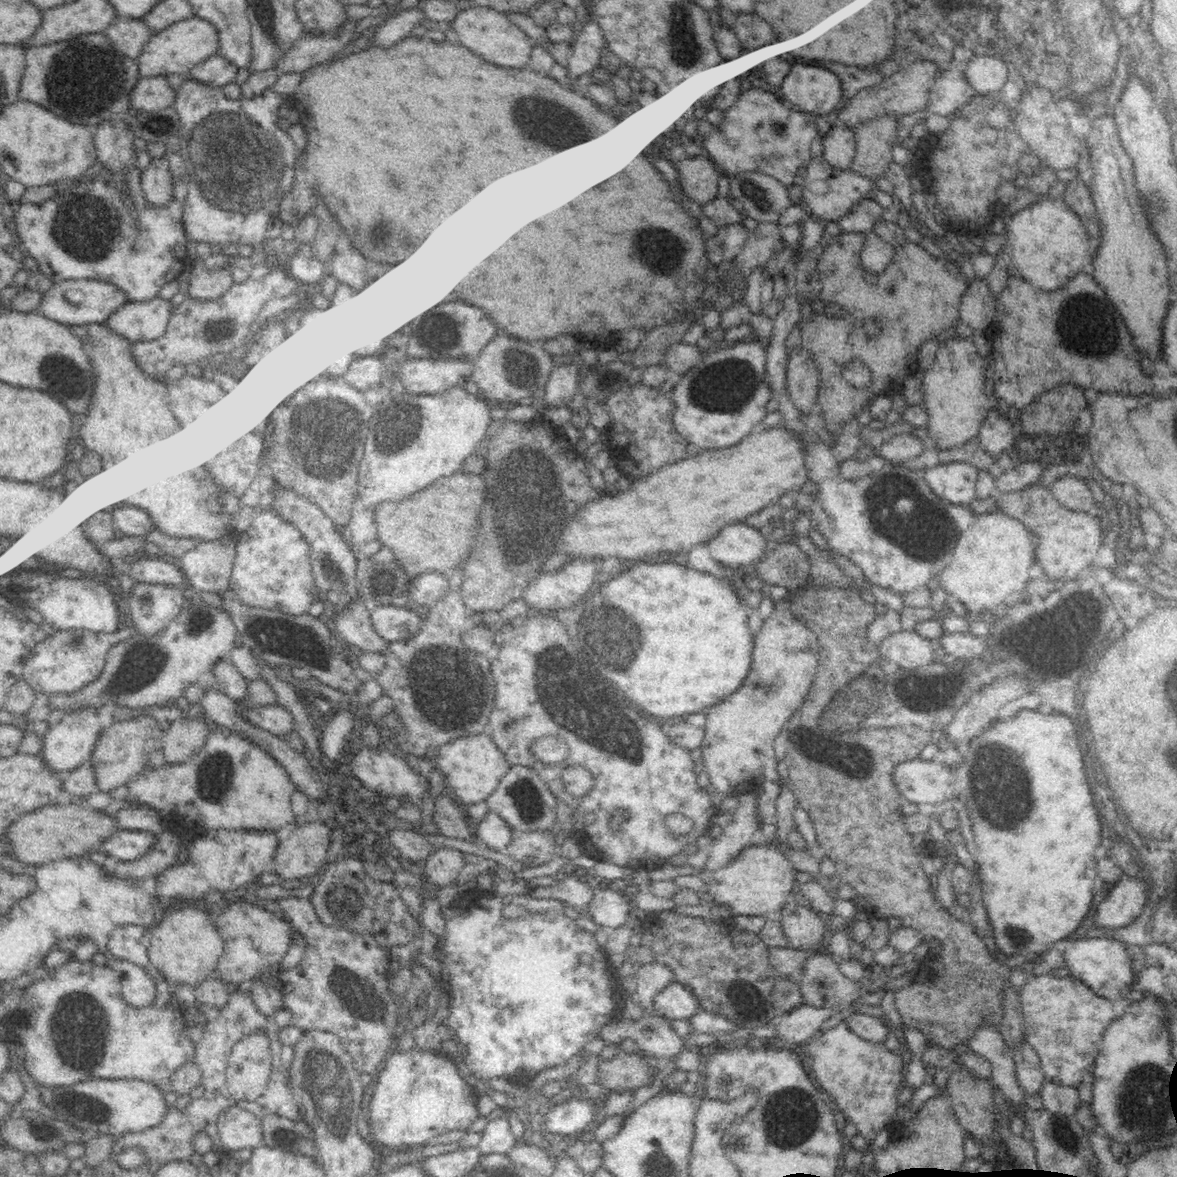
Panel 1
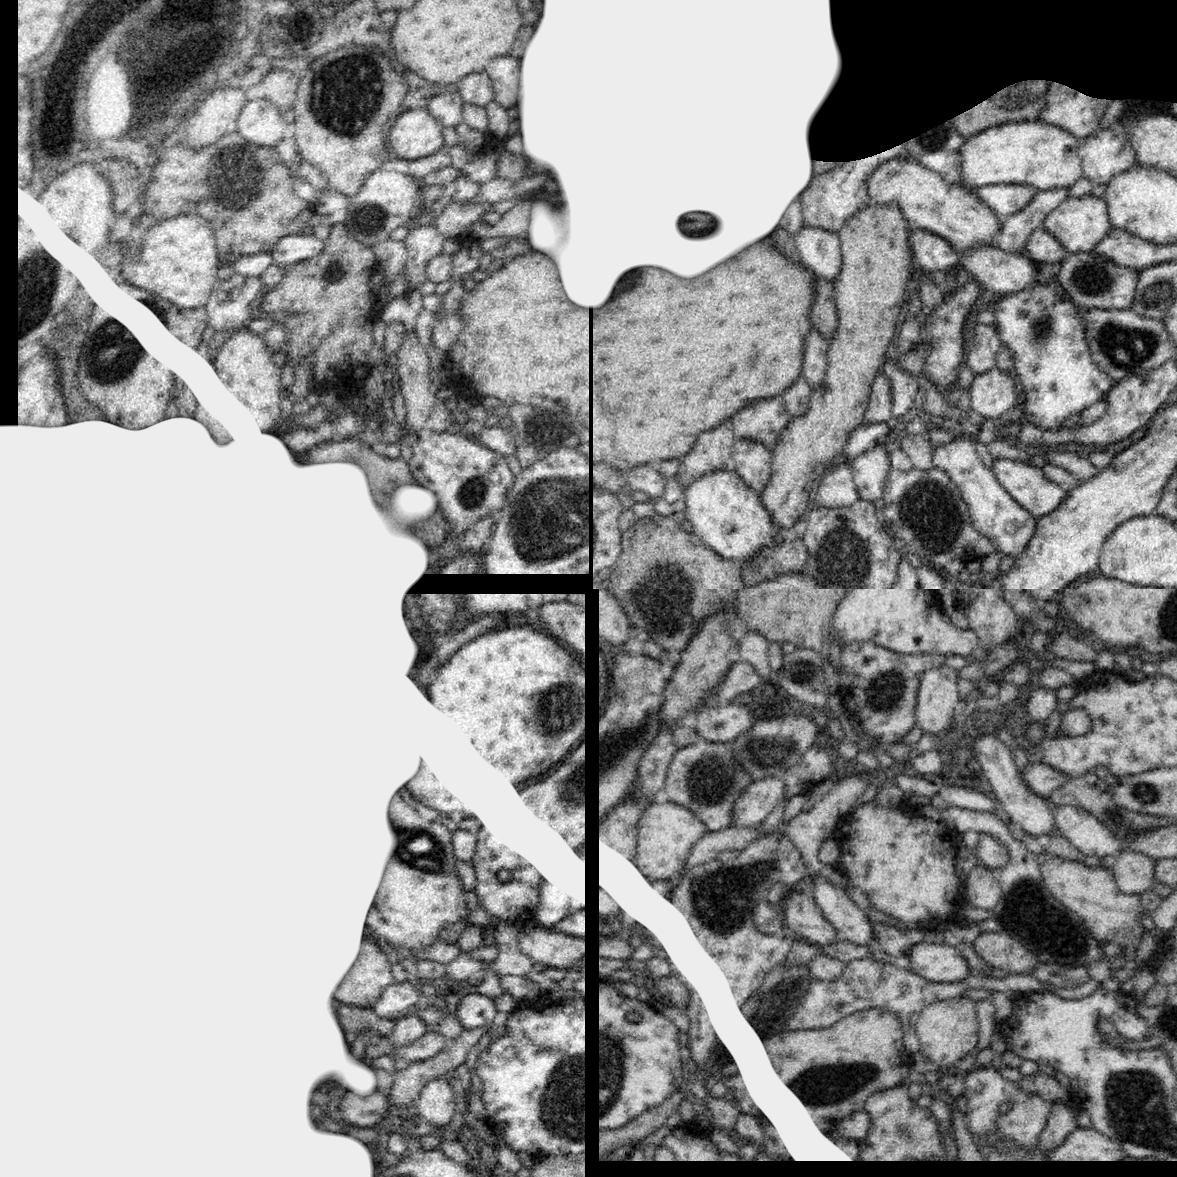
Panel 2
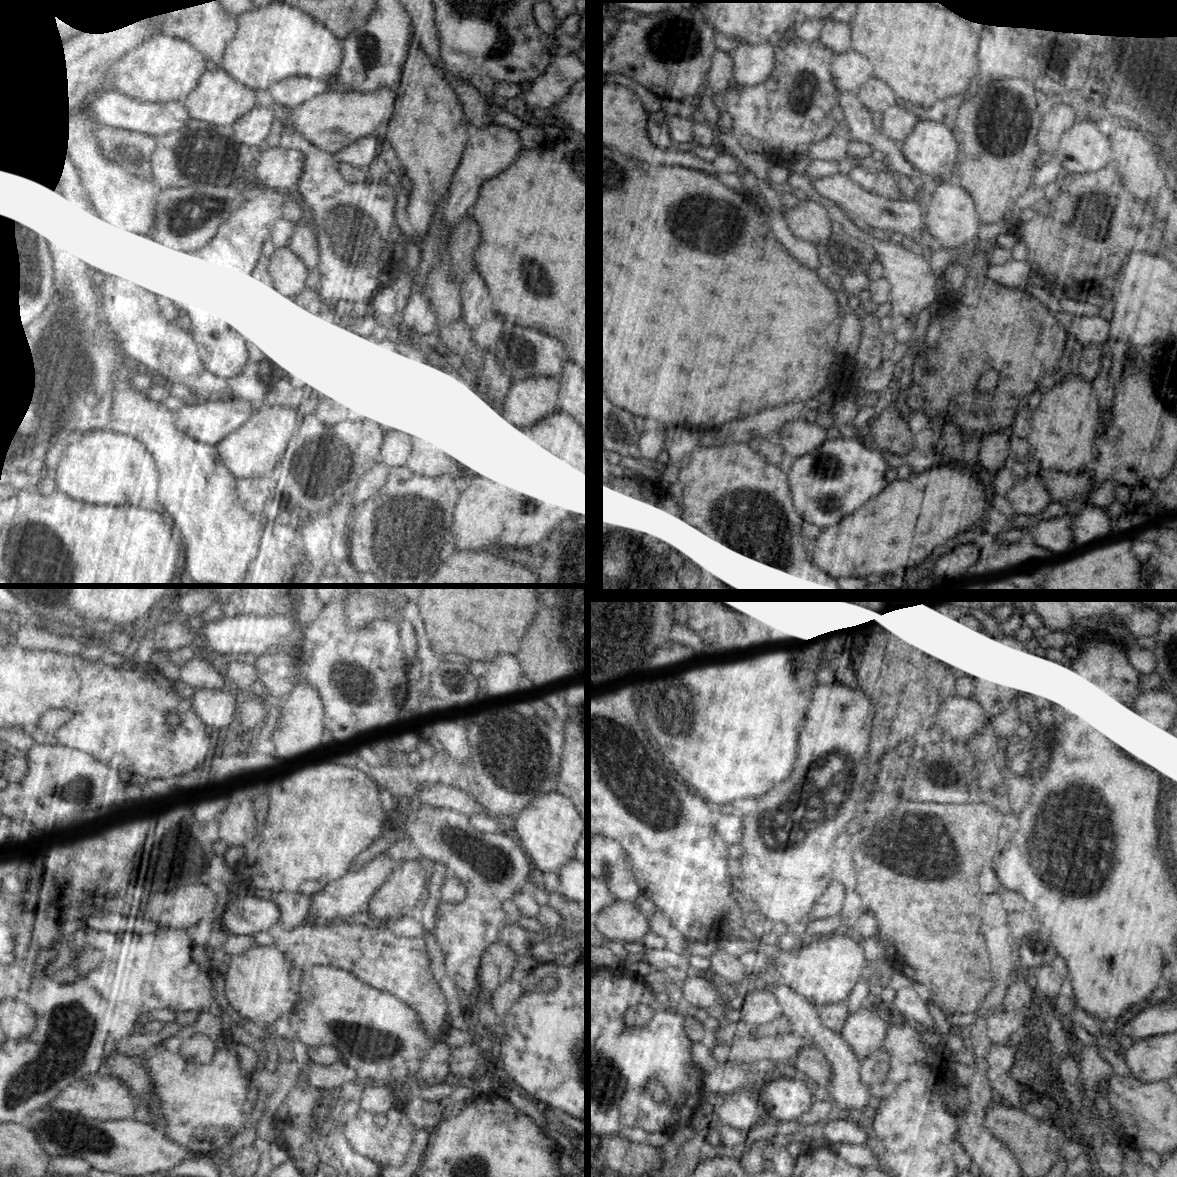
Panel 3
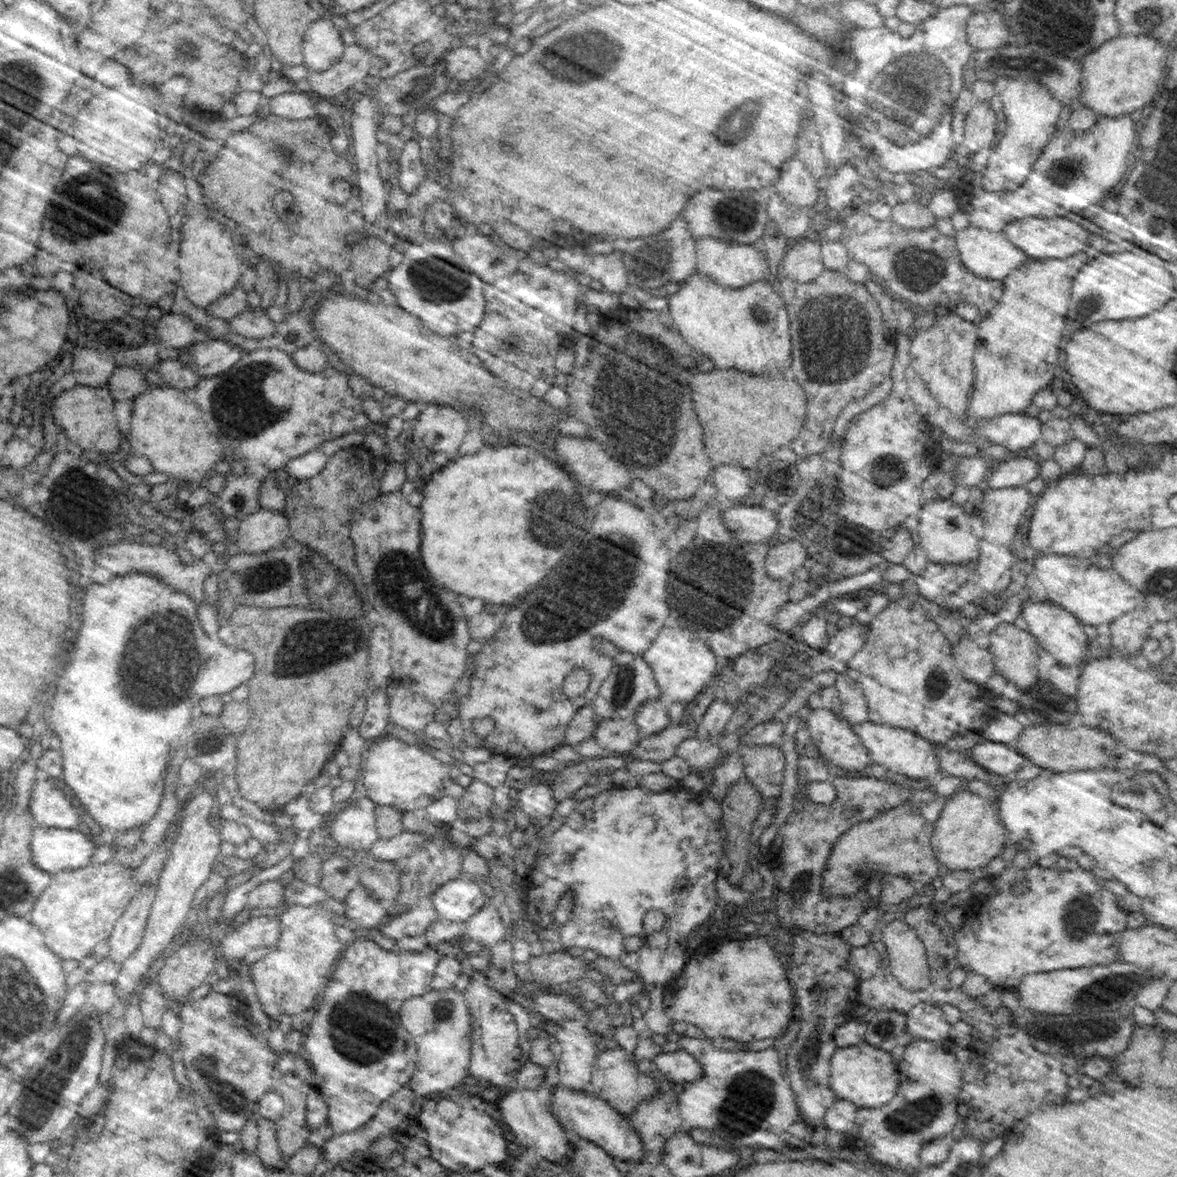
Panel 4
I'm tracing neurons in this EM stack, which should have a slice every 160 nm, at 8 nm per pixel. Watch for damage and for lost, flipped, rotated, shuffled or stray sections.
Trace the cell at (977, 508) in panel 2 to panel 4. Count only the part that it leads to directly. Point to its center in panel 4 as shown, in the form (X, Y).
(990, 256)

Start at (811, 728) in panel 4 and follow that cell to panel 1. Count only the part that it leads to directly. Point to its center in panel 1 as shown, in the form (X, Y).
(305, 851)

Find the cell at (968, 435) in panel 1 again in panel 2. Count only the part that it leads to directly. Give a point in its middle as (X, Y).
(249, 399)

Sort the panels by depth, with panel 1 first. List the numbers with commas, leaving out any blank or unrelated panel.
1, 4, 3, 2

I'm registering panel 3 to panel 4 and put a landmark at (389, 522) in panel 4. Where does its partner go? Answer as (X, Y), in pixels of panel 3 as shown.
(837, 721)

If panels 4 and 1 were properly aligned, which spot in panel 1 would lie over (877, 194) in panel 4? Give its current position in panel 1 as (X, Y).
(265, 255)

